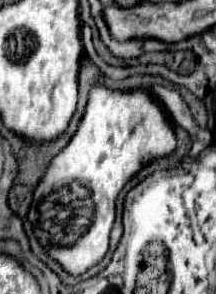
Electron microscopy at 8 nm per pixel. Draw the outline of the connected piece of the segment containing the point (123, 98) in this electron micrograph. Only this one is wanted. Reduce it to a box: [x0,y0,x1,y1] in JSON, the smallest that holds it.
[29,86,177,276]

